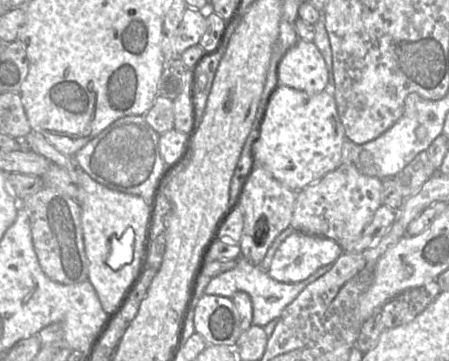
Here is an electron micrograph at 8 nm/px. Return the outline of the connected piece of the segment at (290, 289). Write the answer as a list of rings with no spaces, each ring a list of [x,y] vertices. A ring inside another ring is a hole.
[[[239,258],[238,261],[239,263],[235,268],[213,277],[205,287],[204,292],[208,295],[218,295],[227,298],[232,298],[235,293],[241,291],[247,293],[252,301],[252,323],[259,327],[265,326],[265,332],[268,336],[272,334],[285,307],[289,305],[308,284],[325,274],[330,267],[325,266],[319,268],[304,281],[283,283],[271,278],[266,270],[264,271],[260,266],[255,266],[242,258]]]

